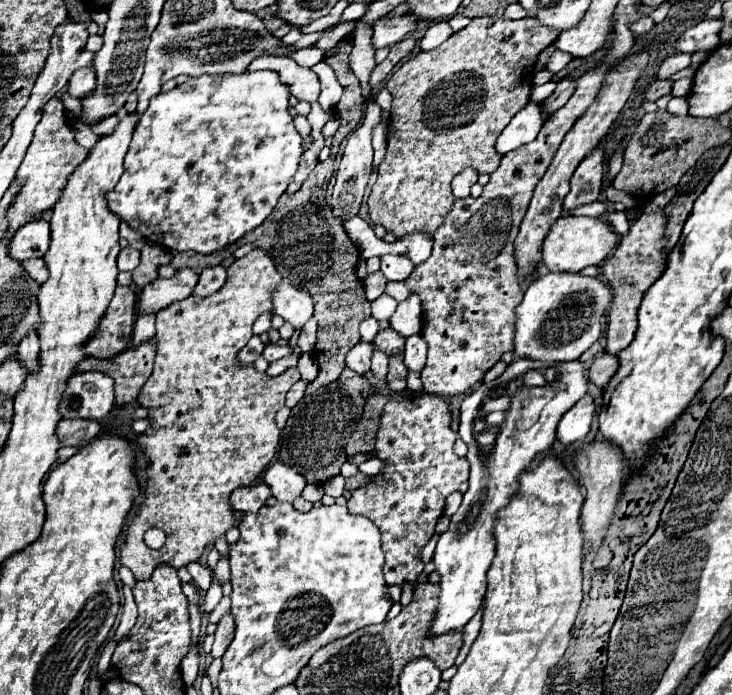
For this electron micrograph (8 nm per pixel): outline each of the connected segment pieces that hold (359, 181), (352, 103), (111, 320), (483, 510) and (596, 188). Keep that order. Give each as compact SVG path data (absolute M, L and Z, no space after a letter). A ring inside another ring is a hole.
M369 104L365 110L365 120L361 122L361 126L349 136L337 176L335 176L335 188L333 188L333 196L331 196L331 206L333 206L333 214L343 218L351 218L351 214L359 214L359 206L361 206L361 198L365 192L365 186L369 182L371 176L371 162L373 162L373 146L371 146L371 136L375 126L381 122L381 108L377 104Z
M345 40L343 44L339 44L339 50L335 56L325 56L327 64L335 70L337 80L343 86L343 96L337 104L337 114L341 118L341 126L337 132L341 132L341 134L333 136L333 140L337 138L337 142L333 142L333 146L331 146L331 158L333 158L333 154L337 154L337 144L341 144L339 140L343 140L347 136L347 132L353 132L363 116L365 100L361 96L361 84L349 66L349 52L351 52L351 42Z
M117 286L109 302L99 330L83 344L83 352L91 358L109 360L131 346L135 324L135 294L127 286Z
M519 358L509 364L509 368L493 382L483 382L477 390L473 390L461 404L461 424L459 436L469 446L467 458L471 462L469 490L463 496L463 504L453 514L449 528L439 536L431 562L435 564L435 572L439 574L439 604L435 616L429 624L431 638L439 634L447 634L451 630L463 628L481 608L483 602L483 578L487 566L491 566L491 558L495 554L495 542L491 538L491 526L495 518L495 510L507 506L509 496L515 492L517 476L527 470L529 462L535 454L545 452L555 442L555 430L561 416L583 396L587 394L587 370L581 360L571 362L537 362L529 358ZM553 368L553 380L541 388L529 388L523 384L523 376L527 370ZM555 392L551 402L541 410L539 420L529 428L517 428L517 420L521 420L523 400L529 396L545 396Z
M605 140L589 156L585 156L577 170L573 172L571 190L563 198L563 212L571 212L573 208L595 202L599 198L603 186L603 160L605 160L603 144Z

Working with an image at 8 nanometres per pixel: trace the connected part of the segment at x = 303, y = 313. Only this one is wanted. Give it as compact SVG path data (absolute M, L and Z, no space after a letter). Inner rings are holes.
M283 280L279 284L279 288L273 294L275 298L275 314L285 318L295 330L303 328L305 322L311 318L313 314L313 302L311 296L307 292L297 290L295 286L291 286L291 282Z

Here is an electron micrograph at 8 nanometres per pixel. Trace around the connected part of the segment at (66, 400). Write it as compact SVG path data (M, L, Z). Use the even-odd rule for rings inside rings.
M77 372L67 380L59 414L65 420L101 420L113 408L113 378L103 372Z

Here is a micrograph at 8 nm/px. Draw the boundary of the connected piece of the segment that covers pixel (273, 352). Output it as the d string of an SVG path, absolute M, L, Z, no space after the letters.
M267 344L265 350L263 350L263 358L267 362L275 362L283 356L287 356L291 352L291 346L279 346L279 344Z

